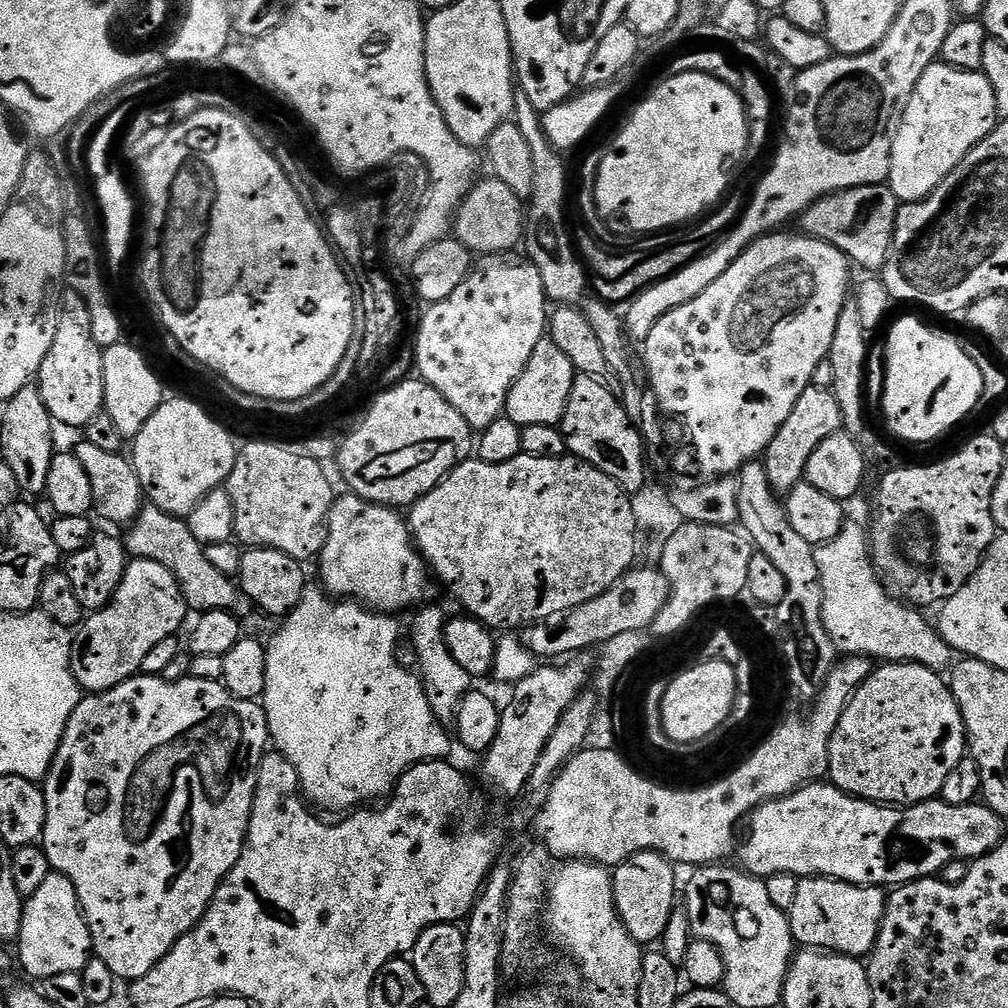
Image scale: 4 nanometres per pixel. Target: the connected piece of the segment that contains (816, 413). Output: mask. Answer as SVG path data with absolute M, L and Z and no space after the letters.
M811 383L806 390L802 390L802 398L794 402L790 418L782 422L778 434L774 434L774 442L770 442L768 451L762 457L773 491L786 494L796 484L801 483L808 471L810 454L814 454L814 450L818 450L818 446L822 446L826 438L841 431L843 423L842 410L838 410L838 398L831 388L819 388L817 384Z

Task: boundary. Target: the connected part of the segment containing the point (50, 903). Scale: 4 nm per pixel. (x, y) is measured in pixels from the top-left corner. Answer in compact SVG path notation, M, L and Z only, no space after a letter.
M51 871L46 878L46 882L42 882L42 886L38 886L38 890L34 890L34 894L27 897L24 901L24 913L22 914L22 930L20 931L20 939L18 941L18 947L20 947L20 956L18 952L18 964L24 967L24 972L33 981L39 982L45 980L46 978L51 978L54 974L70 974L71 972L83 973L84 967L88 960L93 959L94 953L92 950L92 939L90 938L90 930L86 926L86 918L84 917L84 912L80 908L80 903L78 902L78 894L74 890L74 882L70 882L70 878L66 878L61 872Z

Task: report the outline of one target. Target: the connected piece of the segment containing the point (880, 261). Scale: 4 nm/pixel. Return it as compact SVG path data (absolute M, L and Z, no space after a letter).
M887 183L848 188L844 192L832 192L816 200L799 217L803 235L817 236L842 250L853 265L865 268L865 273L876 274L884 267L892 249L896 215L901 201L897 200Z

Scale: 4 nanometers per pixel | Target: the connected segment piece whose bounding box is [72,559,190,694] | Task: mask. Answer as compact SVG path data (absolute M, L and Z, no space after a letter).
M133 559L124 572L124 577L114 598L110 598L110 602L102 610L91 613L75 629L72 637L72 673L74 678L80 683L81 689L85 693L108 692L114 686L137 675L146 654L150 654L152 647L157 642L162 642L162 638L176 636L187 616L190 616L190 609L174 574L170 574L170 570L166 570L166 566L162 566L158 562Z

